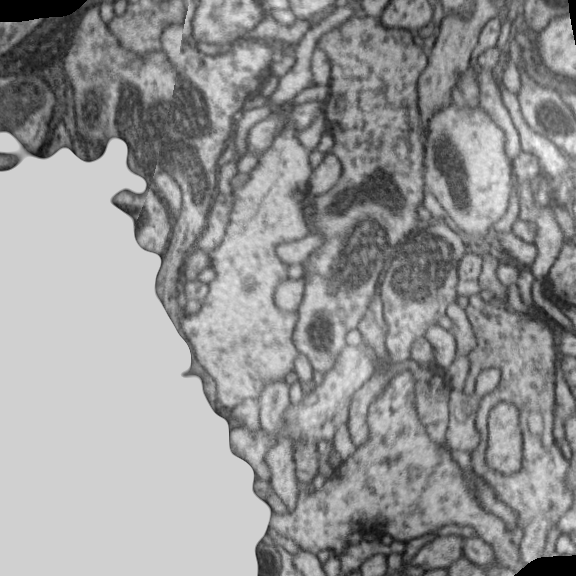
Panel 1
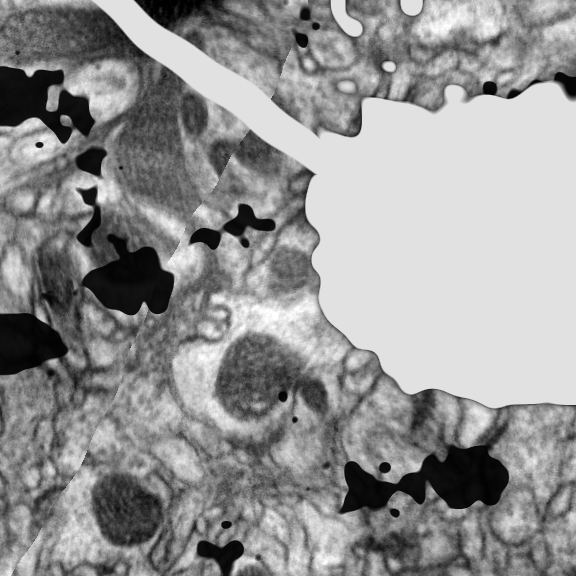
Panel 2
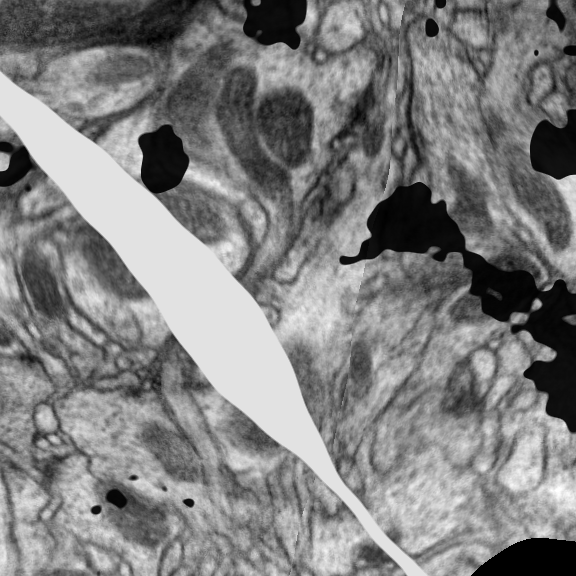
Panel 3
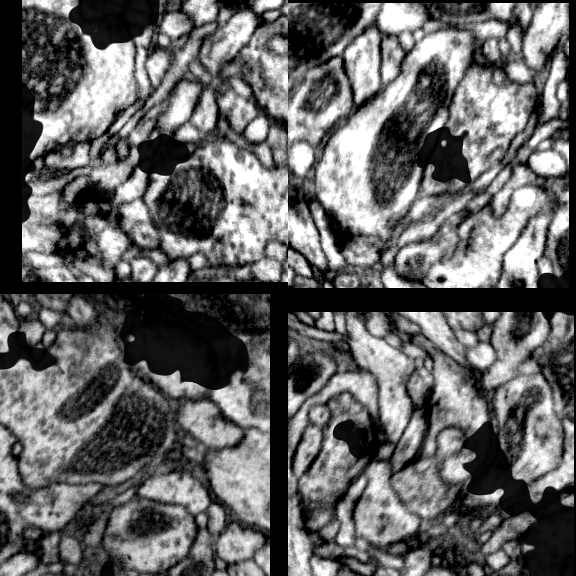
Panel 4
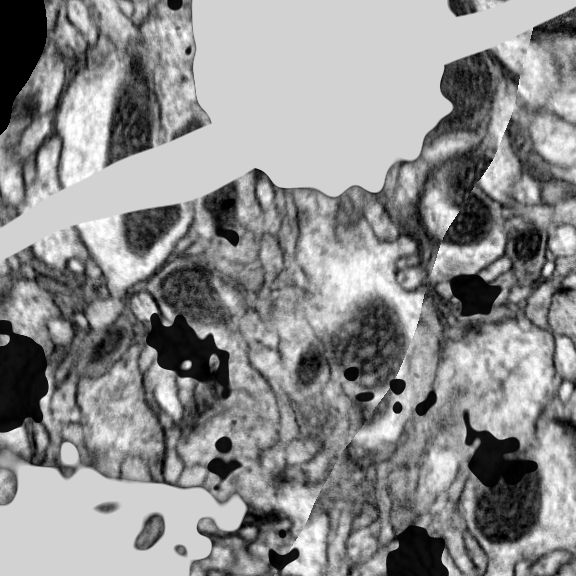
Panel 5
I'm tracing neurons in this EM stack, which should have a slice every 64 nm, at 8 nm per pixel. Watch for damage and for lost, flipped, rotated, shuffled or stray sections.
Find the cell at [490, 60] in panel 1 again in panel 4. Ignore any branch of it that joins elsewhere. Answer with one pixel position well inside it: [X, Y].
[321, 98]

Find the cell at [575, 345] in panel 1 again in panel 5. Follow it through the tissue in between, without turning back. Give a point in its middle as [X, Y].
[64, 404]

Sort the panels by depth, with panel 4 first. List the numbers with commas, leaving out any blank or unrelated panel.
4, 2, 5, 3, 1

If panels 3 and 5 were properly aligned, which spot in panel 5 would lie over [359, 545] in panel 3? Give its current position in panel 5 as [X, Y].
[280, 509]

